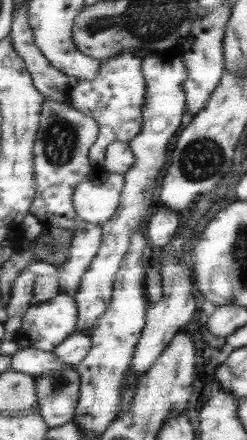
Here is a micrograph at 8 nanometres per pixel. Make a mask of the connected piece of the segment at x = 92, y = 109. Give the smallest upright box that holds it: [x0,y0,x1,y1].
[70,51,147,165]

